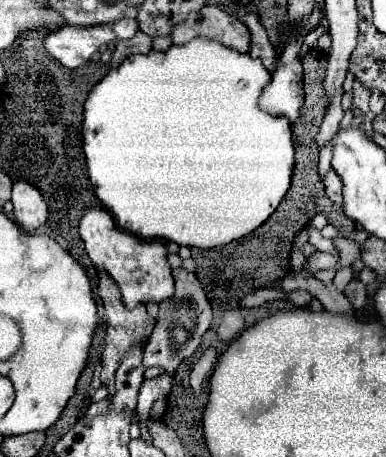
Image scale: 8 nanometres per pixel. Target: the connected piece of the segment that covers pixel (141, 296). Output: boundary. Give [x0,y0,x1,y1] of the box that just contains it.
[80,209,174,309]

